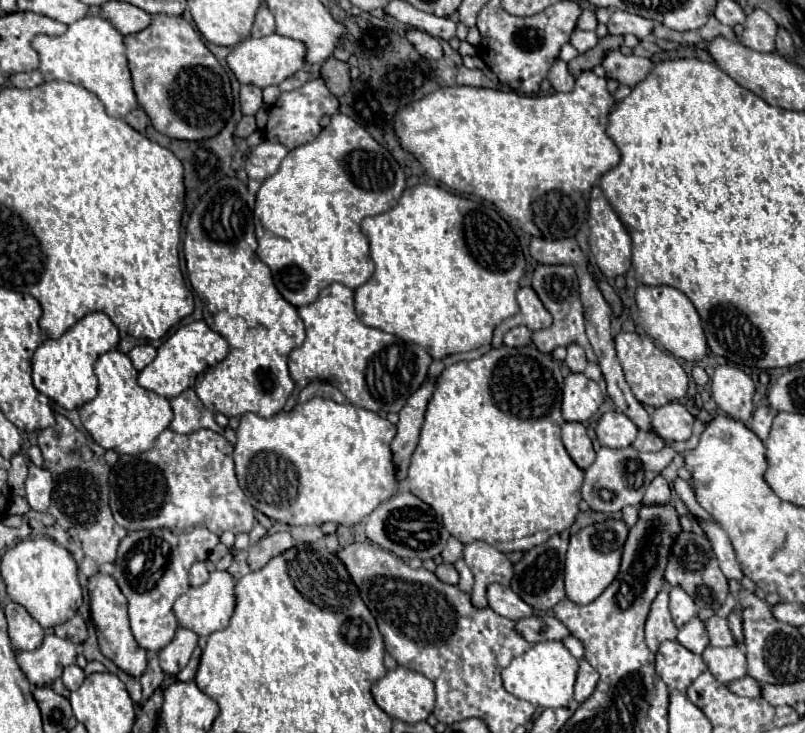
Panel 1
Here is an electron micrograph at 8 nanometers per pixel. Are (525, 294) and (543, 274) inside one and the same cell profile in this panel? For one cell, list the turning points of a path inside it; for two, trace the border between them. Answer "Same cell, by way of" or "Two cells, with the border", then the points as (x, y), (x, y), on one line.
Two cells, with the border (531, 286), (542, 300), (542, 303), (544, 303), (544, 307), (552, 315), (552, 324), (548, 328), (533, 332)

